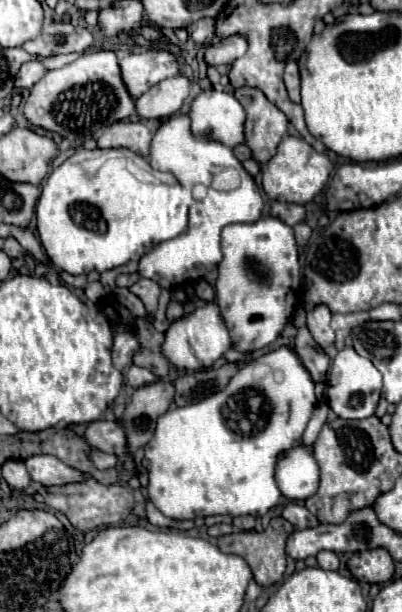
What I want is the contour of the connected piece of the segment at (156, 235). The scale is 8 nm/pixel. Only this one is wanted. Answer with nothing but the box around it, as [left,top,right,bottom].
[37,148,191,274]

